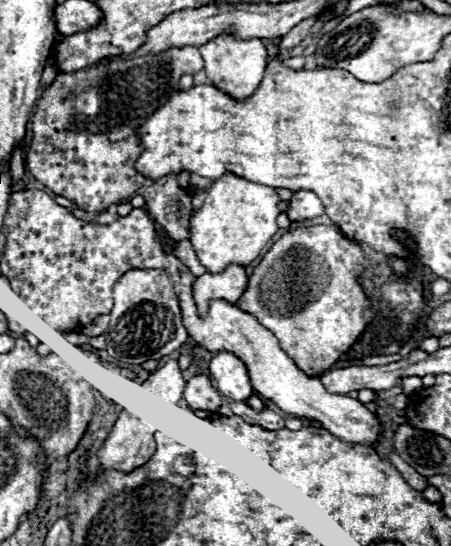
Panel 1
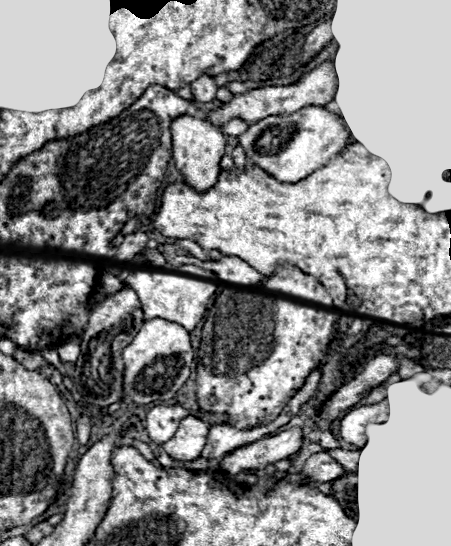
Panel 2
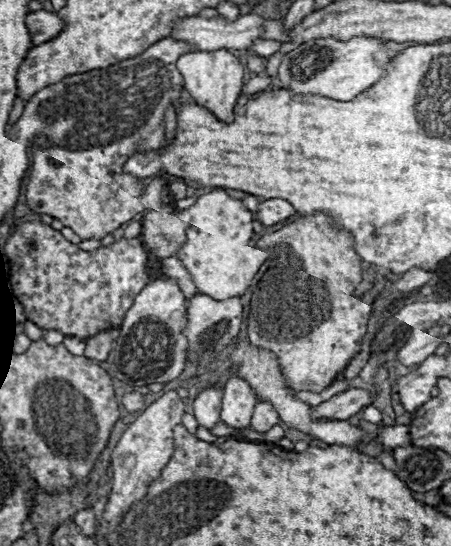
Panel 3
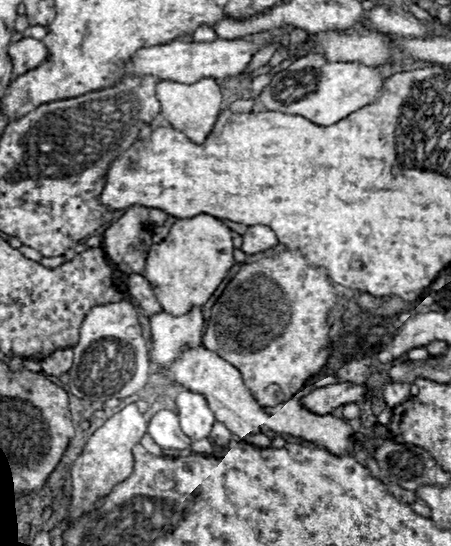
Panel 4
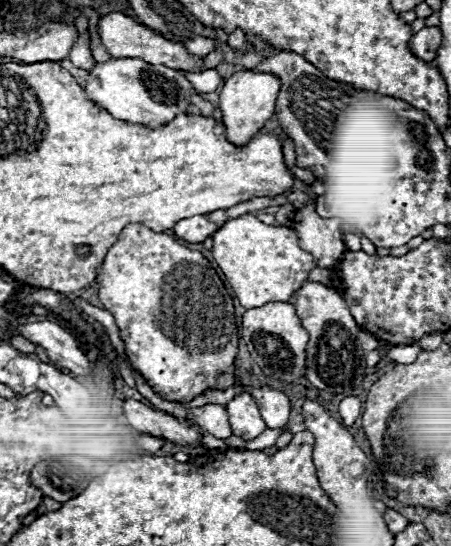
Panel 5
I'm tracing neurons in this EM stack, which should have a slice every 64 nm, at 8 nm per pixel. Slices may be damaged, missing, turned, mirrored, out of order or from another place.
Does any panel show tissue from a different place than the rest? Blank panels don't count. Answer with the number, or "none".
none

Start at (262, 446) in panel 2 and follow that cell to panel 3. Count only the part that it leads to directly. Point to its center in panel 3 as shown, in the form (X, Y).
(343, 406)

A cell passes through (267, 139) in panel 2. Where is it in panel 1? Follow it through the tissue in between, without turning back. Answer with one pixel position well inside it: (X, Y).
(372, 43)

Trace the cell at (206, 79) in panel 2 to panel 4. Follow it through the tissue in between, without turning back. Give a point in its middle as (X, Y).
(205, 34)

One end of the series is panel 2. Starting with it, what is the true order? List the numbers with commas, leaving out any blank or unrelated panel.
2, 5, 3, 4, 1

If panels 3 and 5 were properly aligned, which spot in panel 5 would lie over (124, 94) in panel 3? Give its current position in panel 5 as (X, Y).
(337, 113)

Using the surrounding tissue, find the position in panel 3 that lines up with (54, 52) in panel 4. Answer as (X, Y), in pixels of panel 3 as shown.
(75, 24)

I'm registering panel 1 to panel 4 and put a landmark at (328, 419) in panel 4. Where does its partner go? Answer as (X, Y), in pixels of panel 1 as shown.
(342, 406)

